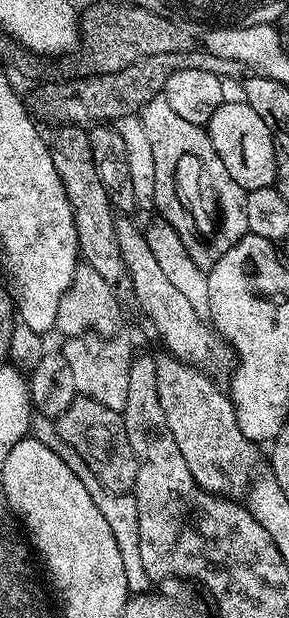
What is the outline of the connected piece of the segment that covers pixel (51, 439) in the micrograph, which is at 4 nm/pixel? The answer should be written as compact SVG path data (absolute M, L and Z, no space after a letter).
M40 414L34 415L31 421L31 436L32 439L43 442L43 446L47 446L47 450L60 452L63 462L67 462L67 466L71 466L71 470L75 470L79 482L83 482L83 486L87 486L95 506L99 506L107 526L111 526L111 534L115 534L115 543L119 545L119 554L123 557L123 570L127 573L127 586L130 593L140 594L150 591L151 581L143 570L143 557L139 554L139 514L137 513L137 503L132 494L112 492L104 488L99 482L99 478L95 478L91 474L87 462L83 462L83 458L79 458L79 454L75 454L70 448L63 447L59 430L51 418Z

